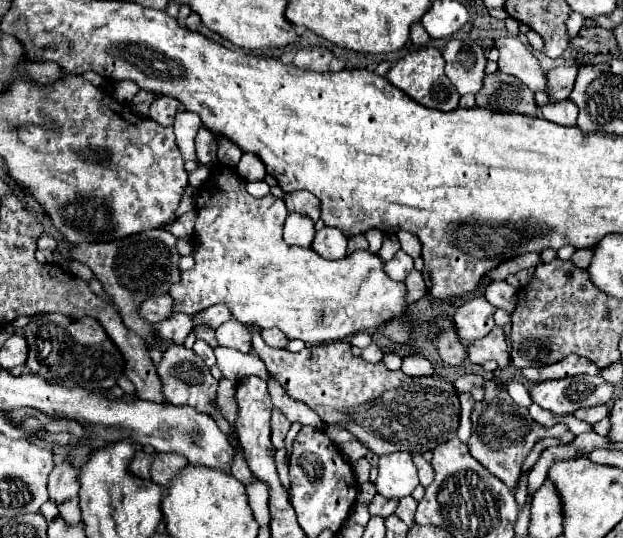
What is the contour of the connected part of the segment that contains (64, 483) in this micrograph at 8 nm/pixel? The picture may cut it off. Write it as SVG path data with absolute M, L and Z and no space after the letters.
M57 460L51 474L49 474L49 496L57 504L63 500L77 496L79 492L79 478L77 470L71 466L69 460Z

